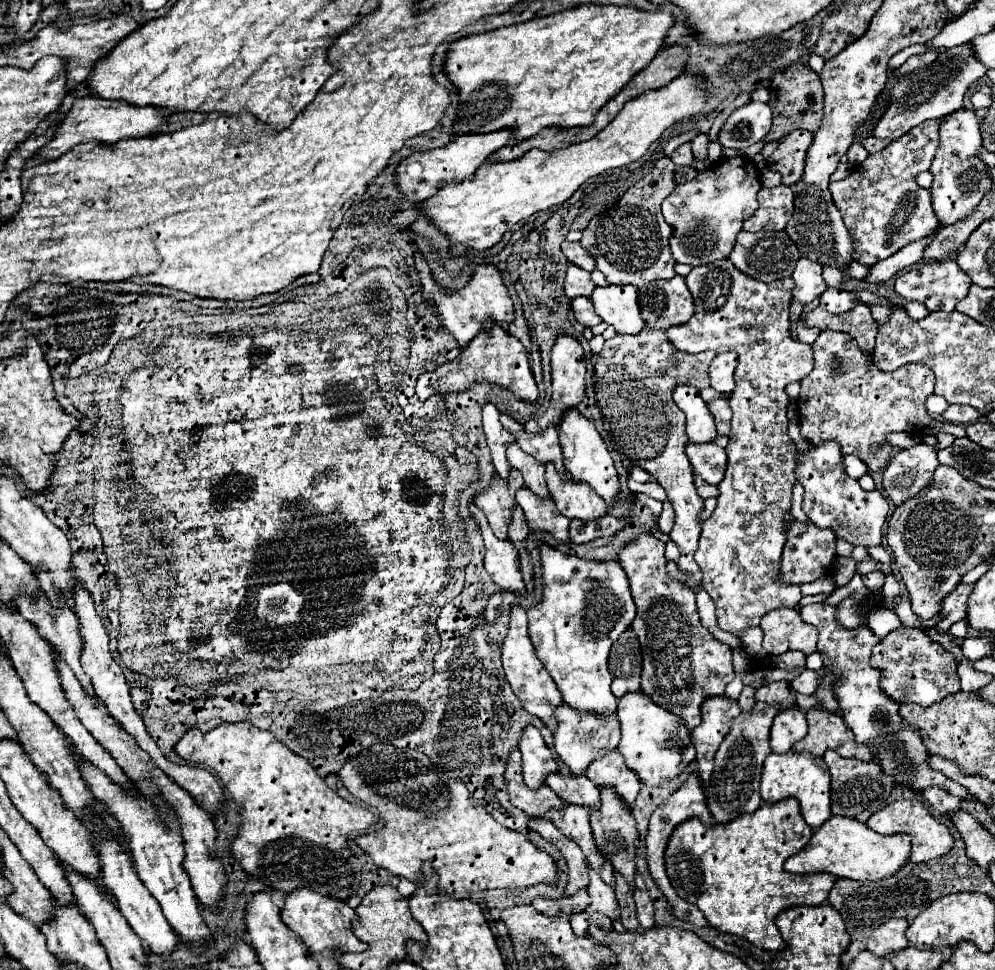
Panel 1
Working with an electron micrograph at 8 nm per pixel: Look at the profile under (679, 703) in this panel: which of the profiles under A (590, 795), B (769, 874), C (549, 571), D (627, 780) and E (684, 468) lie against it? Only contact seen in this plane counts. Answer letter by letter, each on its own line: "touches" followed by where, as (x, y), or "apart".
A: apart
B: apart
C: touches (630, 591)
D: apart
E: touches (687, 585)

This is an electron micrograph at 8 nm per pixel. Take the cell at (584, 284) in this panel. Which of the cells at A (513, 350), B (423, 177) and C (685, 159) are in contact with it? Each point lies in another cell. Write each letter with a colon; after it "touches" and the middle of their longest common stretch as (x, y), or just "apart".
A: apart
B: apart
C: apart

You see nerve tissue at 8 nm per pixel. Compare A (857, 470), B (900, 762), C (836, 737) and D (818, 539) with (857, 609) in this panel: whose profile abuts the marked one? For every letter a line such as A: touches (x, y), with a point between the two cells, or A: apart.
A: apart
B: touches (843, 626)
C: apart
D: apart

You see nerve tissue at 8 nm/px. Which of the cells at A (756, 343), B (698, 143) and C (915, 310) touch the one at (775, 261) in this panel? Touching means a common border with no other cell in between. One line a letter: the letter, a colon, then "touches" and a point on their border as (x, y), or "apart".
A: touches (754, 277)
B: apart
C: apart

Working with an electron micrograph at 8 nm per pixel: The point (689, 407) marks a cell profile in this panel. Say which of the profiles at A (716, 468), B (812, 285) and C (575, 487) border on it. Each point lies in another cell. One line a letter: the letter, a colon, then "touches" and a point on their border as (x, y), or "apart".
A: touches (699, 443)
B: apart
C: apart

